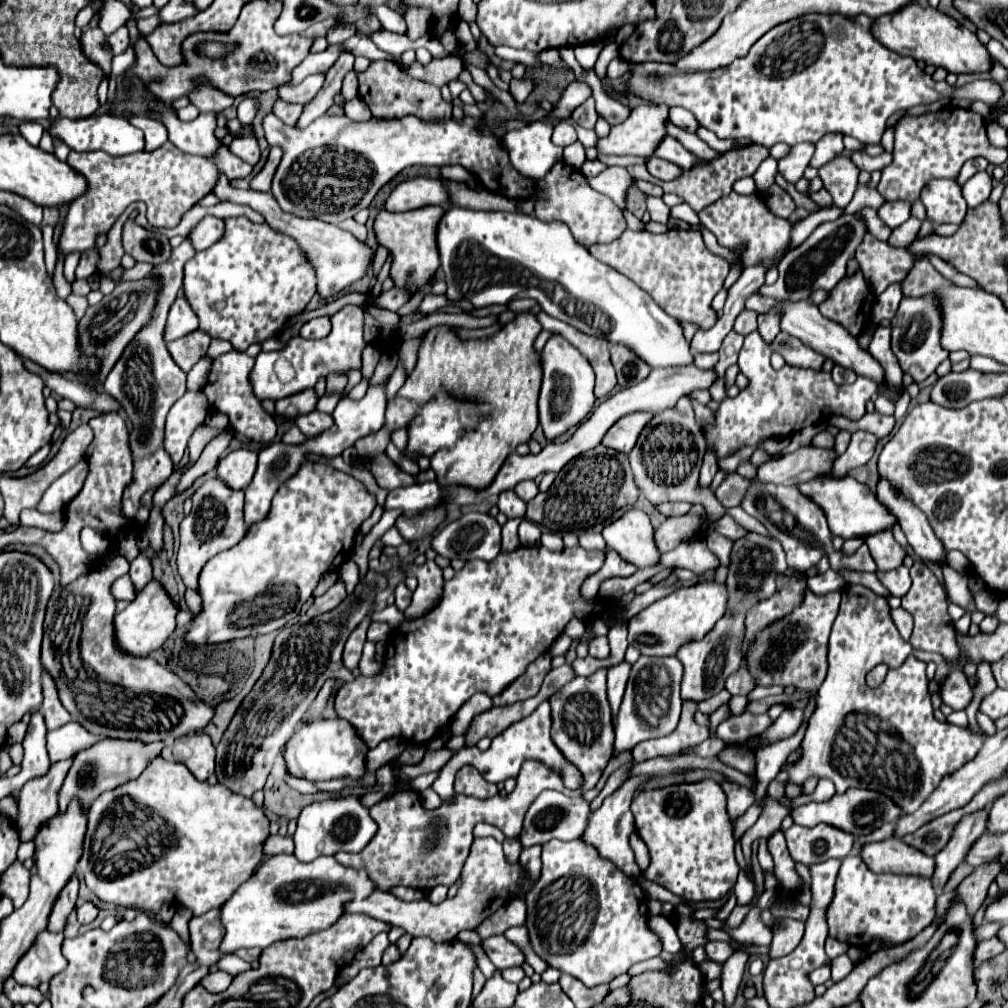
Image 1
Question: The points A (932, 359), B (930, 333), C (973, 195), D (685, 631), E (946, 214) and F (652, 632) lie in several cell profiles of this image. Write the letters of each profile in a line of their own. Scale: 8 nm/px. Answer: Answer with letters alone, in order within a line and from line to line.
A B
C
D F
E

